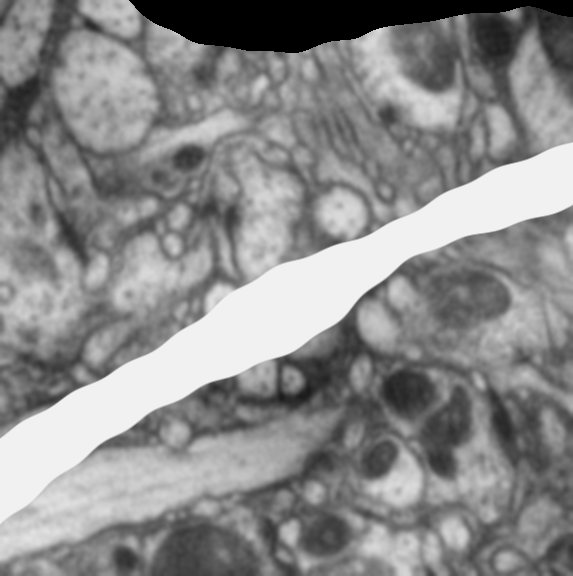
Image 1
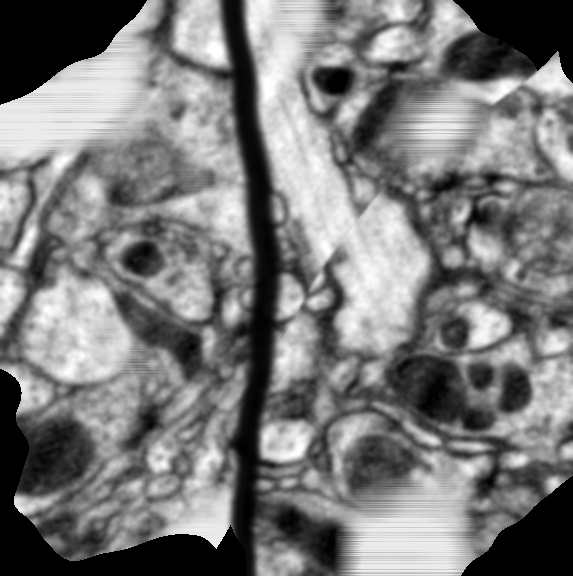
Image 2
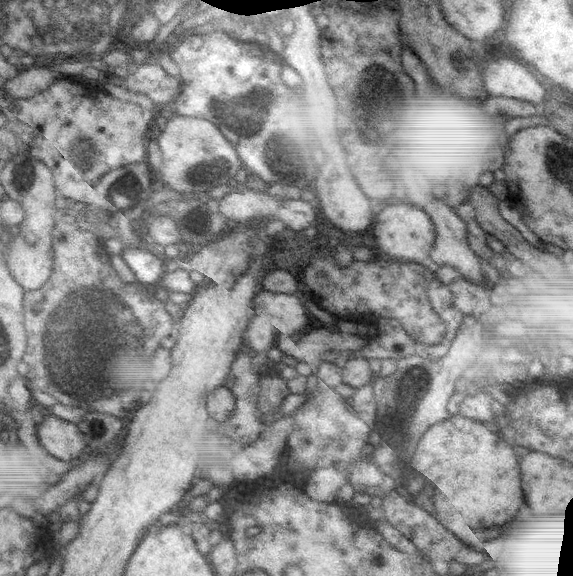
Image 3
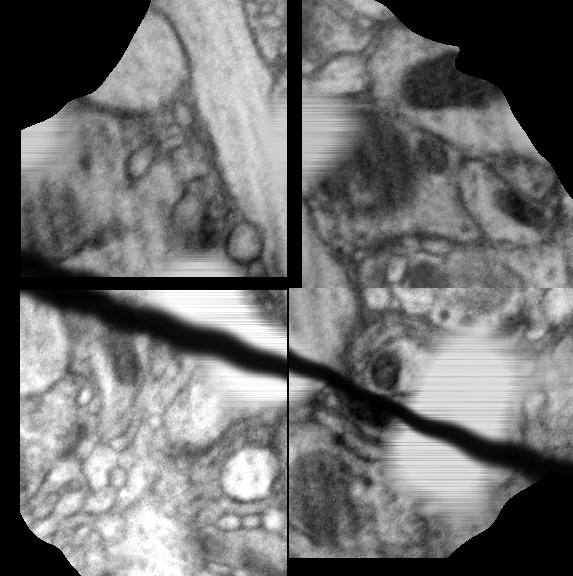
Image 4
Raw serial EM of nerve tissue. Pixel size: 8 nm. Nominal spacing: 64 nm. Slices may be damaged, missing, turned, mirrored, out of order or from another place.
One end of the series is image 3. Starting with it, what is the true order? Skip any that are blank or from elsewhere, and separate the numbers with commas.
3, 1, 4, 2

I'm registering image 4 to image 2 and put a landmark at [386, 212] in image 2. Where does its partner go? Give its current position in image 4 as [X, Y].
[330, 275]

